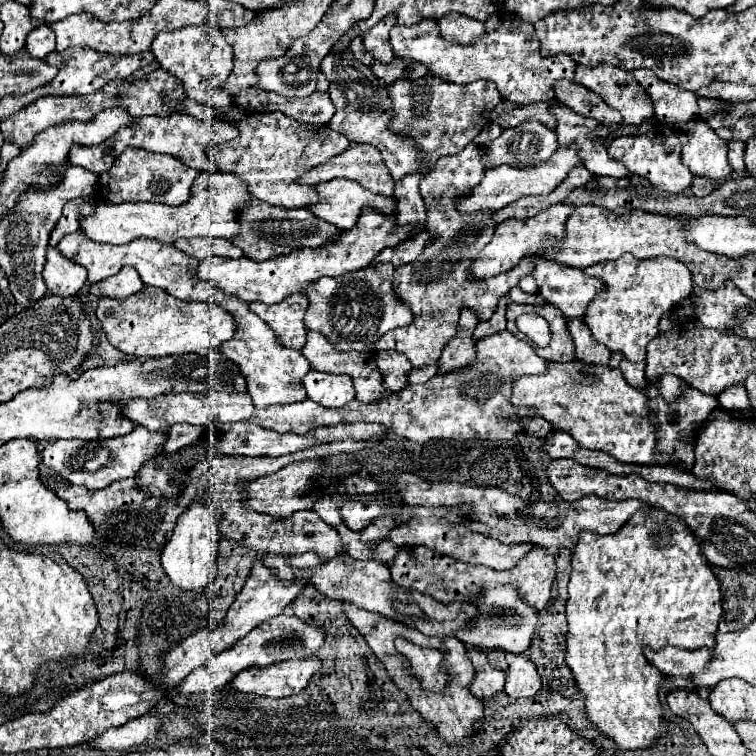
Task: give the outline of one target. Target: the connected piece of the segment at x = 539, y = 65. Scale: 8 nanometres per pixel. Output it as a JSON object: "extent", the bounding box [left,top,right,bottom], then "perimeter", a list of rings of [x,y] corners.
{"extent":[389,13,575,105],"perimeter":[[[493,13],[487,21],[491,25],[491,31],[483,41],[475,41],[471,45],[451,45],[439,37],[437,21],[421,21],[419,25],[403,27],[393,25],[389,33],[391,49],[395,57],[401,59],[415,59],[423,63],[429,73],[435,77],[467,85],[477,79],[493,81],[501,93],[503,99],[509,99],[517,105],[531,105],[539,101],[553,99],[553,81],[557,79],[573,79],[575,61],[571,57],[541,57],[539,55],[539,41],[535,37],[535,29],[531,23],[519,21],[513,13]]]}

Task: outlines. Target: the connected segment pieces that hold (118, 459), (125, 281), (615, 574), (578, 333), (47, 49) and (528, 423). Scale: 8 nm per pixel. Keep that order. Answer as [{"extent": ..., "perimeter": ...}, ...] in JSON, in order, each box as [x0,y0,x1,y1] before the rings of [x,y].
[{"extent":[41,429,165,489],"perimeter":[[[133,429],[129,435],[115,437],[115,439],[97,439],[97,441],[81,441],[81,439],[55,439],[49,441],[47,447],[41,451],[43,465],[51,469],[55,475],[61,475],[63,481],[71,485],[81,485],[87,489],[103,489],[113,481],[127,479],[139,469],[139,465],[161,451],[165,443],[165,435],[151,433],[147,429]]]},{"extent":[91,267,143,299],"perimeter":[[[123,267],[117,275],[103,279],[95,285],[91,285],[91,293],[97,297],[113,297],[113,299],[125,299],[131,293],[137,293],[143,287],[141,277],[131,267]]]},{"extent":[565,509,723,749],"perimeter":[[[663,509],[649,515],[633,515],[613,535],[583,531],[573,549],[571,567],[565,661],[579,693],[585,697],[587,719],[619,749],[645,749],[667,733],[667,721],[663,719],[663,707],[659,703],[659,687],[665,683],[667,675],[645,659],[643,649],[649,647],[659,651],[665,645],[681,649],[711,649],[723,615],[721,585],[703,557],[699,541],[691,535],[687,525]]]},{"extent":[565,319,611,365],"perimeter":[[[565,319],[567,321],[567,331],[571,333],[573,341],[575,341],[575,353],[577,359],[587,363],[587,365],[609,365],[611,361],[611,349],[607,349],[605,345],[597,343],[591,335],[591,329],[581,321],[581,319]]]},{"extent":[25,23,55,59],"perimeter":[[[47,23],[35,27],[27,35],[27,45],[25,47],[27,47],[29,55],[35,57],[35,59],[47,57],[49,53],[55,51],[55,33],[53,33],[53,29]]]},{"extent":[523,417,555,437],"perimeter":[[[533,417],[533,419],[523,419],[523,427],[525,427],[525,433],[533,435],[533,437],[547,437],[549,433],[555,431],[555,427],[545,421],[543,417]]]}]

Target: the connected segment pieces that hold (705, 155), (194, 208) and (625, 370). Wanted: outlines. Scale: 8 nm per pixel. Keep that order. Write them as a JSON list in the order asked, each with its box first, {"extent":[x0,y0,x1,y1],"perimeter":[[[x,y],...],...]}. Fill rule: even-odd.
[{"extent":[681,119,731,179],"perimeter":[[[699,119],[687,133],[681,131],[681,161],[693,175],[723,179],[731,173],[727,163],[727,143],[719,141],[715,131]]]},{"extent":[83,173,251,245],"perimeter":[[[201,173],[195,179],[193,191],[191,191],[191,199],[185,205],[163,205],[163,203],[121,203],[121,205],[113,205],[109,201],[99,201],[95,215],[85,217],[83,219],[83,231],[87,233],[87,237],[91,237],[93,241],[101,241],[101,243],[129,243],[133,239],[155,239],[159,243],[165,245],[173,245],[177,239],[193,239],[193,237],[225,237],[231,239],[241,231],[239,225],[239,203],[247,203],[251,201],[251,193],[247,191],[247,185],[235,175],[235,173]]]},{"extent":[621,361,647,391],"perimeter":[[[621,361],[621,373],[625,375],[627,383],[631,383],[637,391],[643,391],[647,387],[647,379],[645,379],[645,363],[629,363],[629,361]]]}]

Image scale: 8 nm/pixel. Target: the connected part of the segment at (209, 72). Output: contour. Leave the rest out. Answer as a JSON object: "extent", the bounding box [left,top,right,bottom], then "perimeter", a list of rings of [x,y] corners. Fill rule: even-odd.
{"extent":[151,23,233,111],"perimeter":[[[203,23],[171,33],[159,33],[159,37],[155,37],[155,41],[151,43],[151,51],[163,69],[181,79],[189,99],[219,111],[227,111],[231,107],[231,97],[221,91],[221,83],[233,69],[233,53],[215,25]]]}

